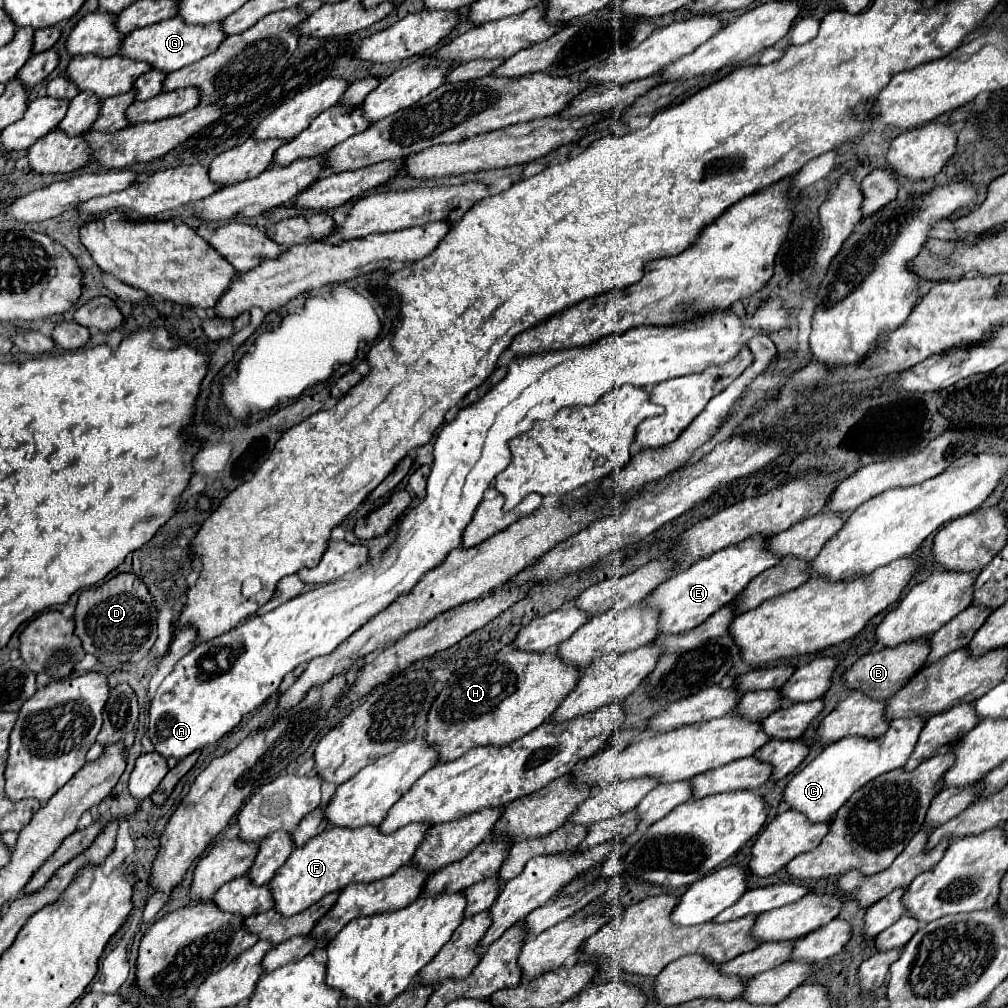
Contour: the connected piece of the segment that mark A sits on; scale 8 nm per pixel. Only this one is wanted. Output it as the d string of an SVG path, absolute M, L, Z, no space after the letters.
M770 297L760 301L760 305L754 311L746 311L744 315L736 315L734 311L712 311L710 315L704 315L702 319L694 319L694 323L678 323L670 327L636 327L622 335L610 335L604 337L592 345L586 347L574 347L554 353L540 353L540 355L528 355L512 359L508 367L508 375L492 387L478 403L464 407L458 411L456 419L446 423L434 443L434 463L432 473L428 477L428 495L424 501L410 509L400 527L394 543L384 551L378 567L368 569L358 575L348 575L338 581L332 581L328 585L322 585L318 589L306 591L274 611L244 621L242 625L230 629L228 633L214 637L202 645L196 645L186 657L182 657L174 671L162 681L158 687L152 705L148 709L148 737L154 743L154 749L162 757L176 757L184 759L196 749L202 749L208 743L216 743L222 735L230 733L244 713L254 711L260 707L272 693L278 691L282 679L286 673L294 671L300 663L308 663L318 655L332 653L344 639L348 639L356 629L360 629L370 617L386 609L398 595L408 593L424 573L438 567L446 555L460 543L462 531L472 519L474 509L482 501L484 491L490 487L492 479L504 471L510 463L510 449L508 441L514 435L520 435L522 431L528 431L534 421L546 421L554 415L554 411L570 405L592 405L598 401L600 395L630 383L634 387L652 387L662 381L700 373L706 367L722 365L734 359L738 351L748 345L748 341L756 335L772 335L776 331L782 331L788 327L790 309L786 307L786 301L778 297Z

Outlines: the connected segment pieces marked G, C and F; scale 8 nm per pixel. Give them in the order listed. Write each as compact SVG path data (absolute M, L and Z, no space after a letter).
M172 17L164 19L156 25L134 29L132 33L124 35L122 45L120 45L120 55L126 59L136 59L136 61L146 61L152 65L152 69L170 73L176 71L184 65L190 65L194 61L200 61L202 57L214 53L218 45L222 43L224 33L220 23L210 23L210 25L186 25L182 19Z
M894 719L888 731L876 739L862 737L846 737L838 743L828 745L814 761L810 761L802 771L798 771L788 785L784 787L782 801L788 803L790 809L806 815L810 823L828 823L834 819L836 811L868 781L876 779L882 773L902 767L916 741L918 733L924 727L924 719Z
M412 823L390 835L384 835L378 831L378 827L370 825L360 829L330 827L322 831L304 847L294 849L286 863L276 871L274 879L268 883L274 899L274 911L284 917L292 917L318 903L324 895L342 891L352 883L374 883L386 879L388 875L394 875L398 867L406 865L412 859L426 829L428 827L424 827L422 823Z

